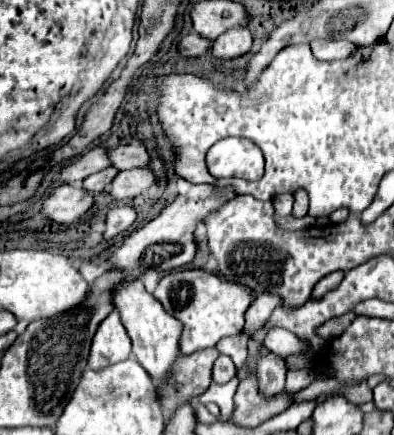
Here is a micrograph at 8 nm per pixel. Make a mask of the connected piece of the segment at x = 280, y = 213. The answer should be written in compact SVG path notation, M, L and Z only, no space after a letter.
M283 194L273 201L275 209L275 221L285 231L297 231L307 229L315 225L316 219L313 217L304 217L302 220L296 220L292 215L294 197L291 194Z

